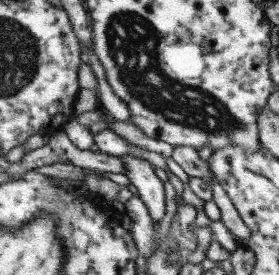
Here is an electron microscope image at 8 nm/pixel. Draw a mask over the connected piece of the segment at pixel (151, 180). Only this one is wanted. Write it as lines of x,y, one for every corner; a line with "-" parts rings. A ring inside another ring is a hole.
129,154
120,156
126,165
126,176
137,188
144,204
150,210
153,223
158,223
166,216
166,188
154,172
150,162

